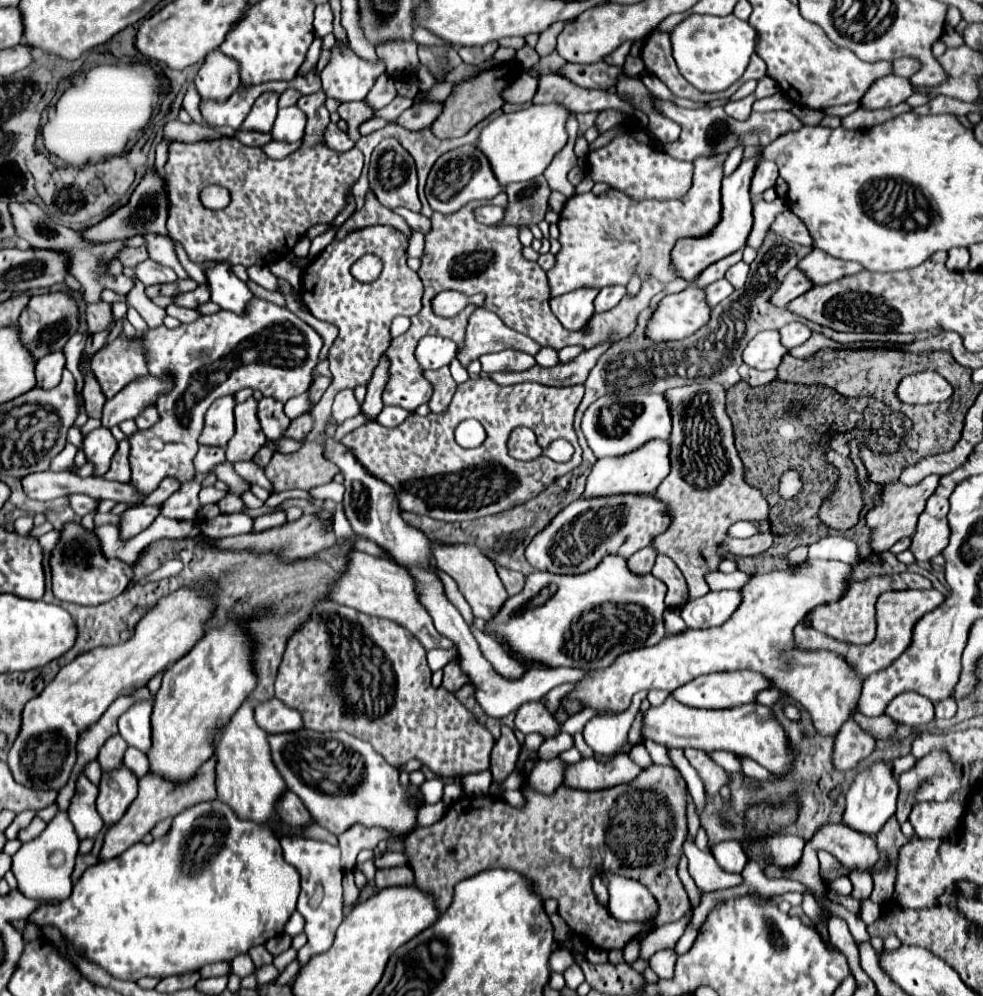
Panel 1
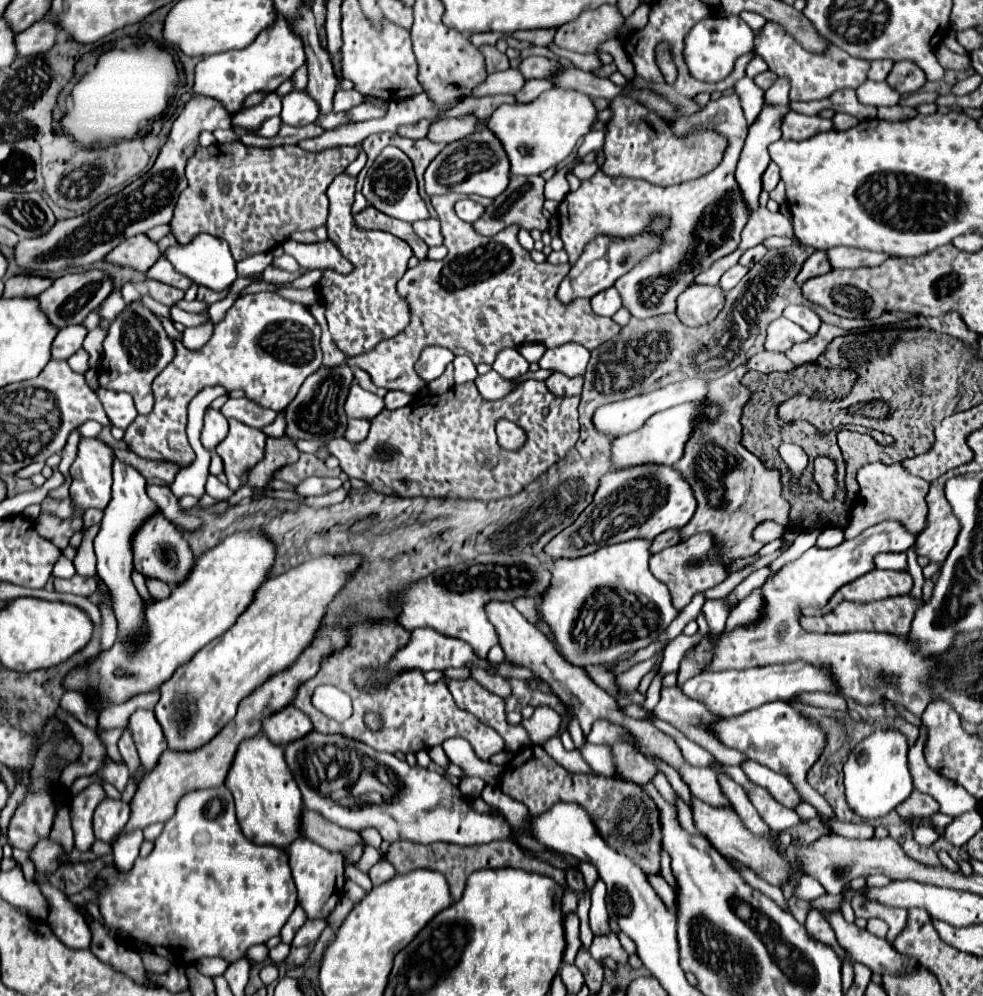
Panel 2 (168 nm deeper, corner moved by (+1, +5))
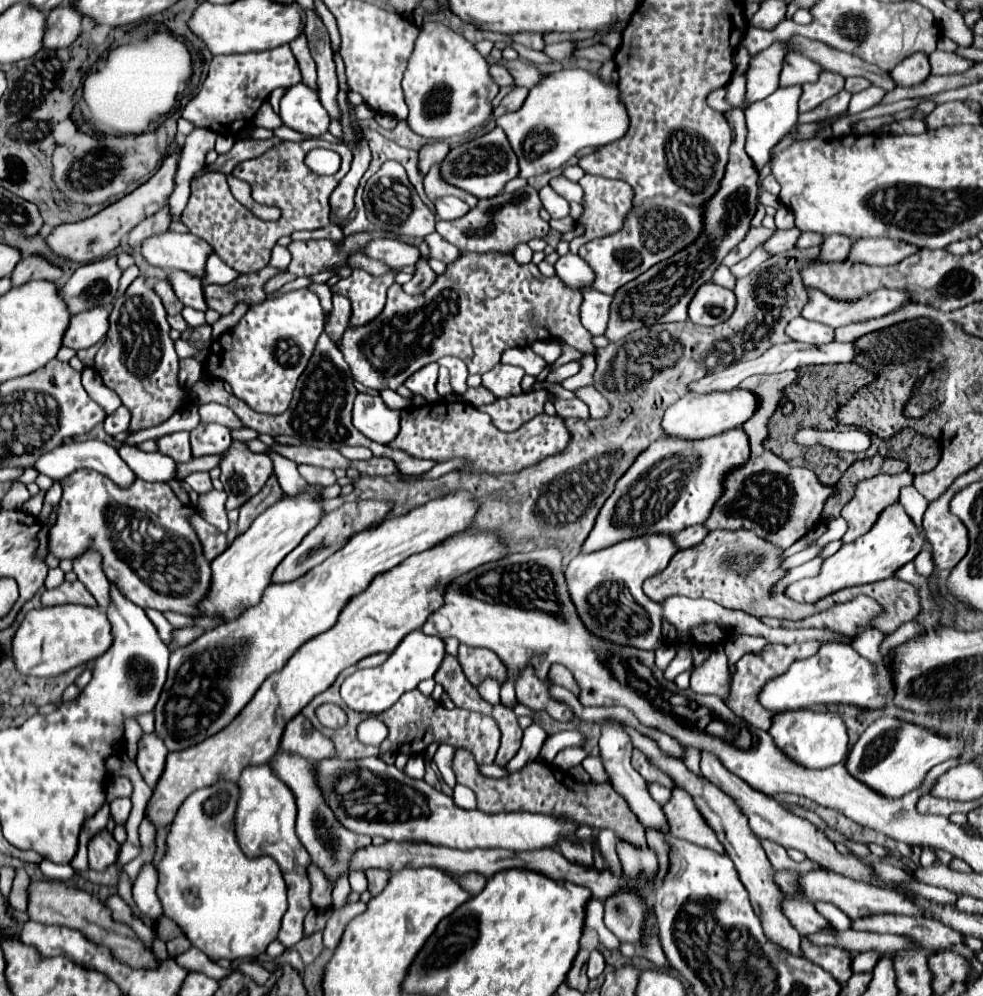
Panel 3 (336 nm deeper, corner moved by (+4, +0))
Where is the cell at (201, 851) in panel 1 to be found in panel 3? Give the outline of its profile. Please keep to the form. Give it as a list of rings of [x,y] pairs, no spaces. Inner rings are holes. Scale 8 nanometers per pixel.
[[[219,779],[211,787],[191,793],[171,825],[167,837],[167,853],[157,867],[159,887],[157,895],[163,903],[165,917],[173,919],[189,937],[193,947],[201,949],[209,959],[245,959],[259,957],[267,945],[277,939],[281,919],[287,911],[285,881],[279,865],[271,857],[249,859],[241,851],[235,835],[235,809],[239,801],[239,787],[233,781]]]

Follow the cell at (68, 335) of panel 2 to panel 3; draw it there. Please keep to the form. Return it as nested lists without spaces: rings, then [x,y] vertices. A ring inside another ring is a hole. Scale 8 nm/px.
[[[95,307],[71,317],[71,325],[65,333],[65,347],[75,351],[87,349],[101,341],[109,331],[109,311],[105,307]]]

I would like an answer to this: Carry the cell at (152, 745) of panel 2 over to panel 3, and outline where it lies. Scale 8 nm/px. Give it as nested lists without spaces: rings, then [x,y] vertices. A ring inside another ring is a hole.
[[[155,733],[143,735],[139,745],[139,755],[137,755],[137,767],[151,789],[155,789],[165,769],[165,757],[167,757],[167,749],[157,735]]]

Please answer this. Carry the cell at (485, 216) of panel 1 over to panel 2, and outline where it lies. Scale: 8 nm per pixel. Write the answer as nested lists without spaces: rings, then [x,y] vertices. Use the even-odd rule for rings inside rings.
[[[464,198],[464,200],[460,200],[458,204],[456,204],[456,214],[464,220],[464,222],[474,222],[474,220],[478,220],[482,214],[484,214],[484,206],[482,204],[478,204],[478,202],[474,202],[474,200],[470,200],[470,198]]]

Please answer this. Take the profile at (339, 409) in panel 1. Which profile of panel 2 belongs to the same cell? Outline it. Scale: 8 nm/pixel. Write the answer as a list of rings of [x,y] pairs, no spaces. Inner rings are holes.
[[[356,382],[352,384],[348,398],[344,402],[344,410],[348,418],[366,418],[372,420],[372,416],[376,416],[378,412],[382,412],[384,408],[384,400],[362,390]]]

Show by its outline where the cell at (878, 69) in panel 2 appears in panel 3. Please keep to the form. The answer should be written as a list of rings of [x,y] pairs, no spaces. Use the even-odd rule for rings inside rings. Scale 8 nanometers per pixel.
[[[863,77],[845,79],[845,91],[849,91],[849,93],[859,93],[859,91],[863,91],[867,87],[869,87],[869,81],[865,81]]]

